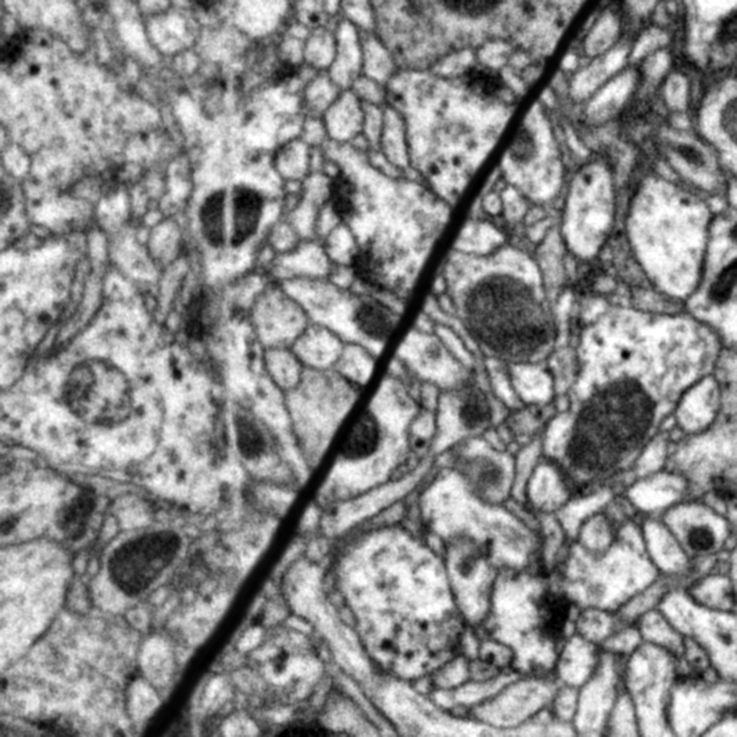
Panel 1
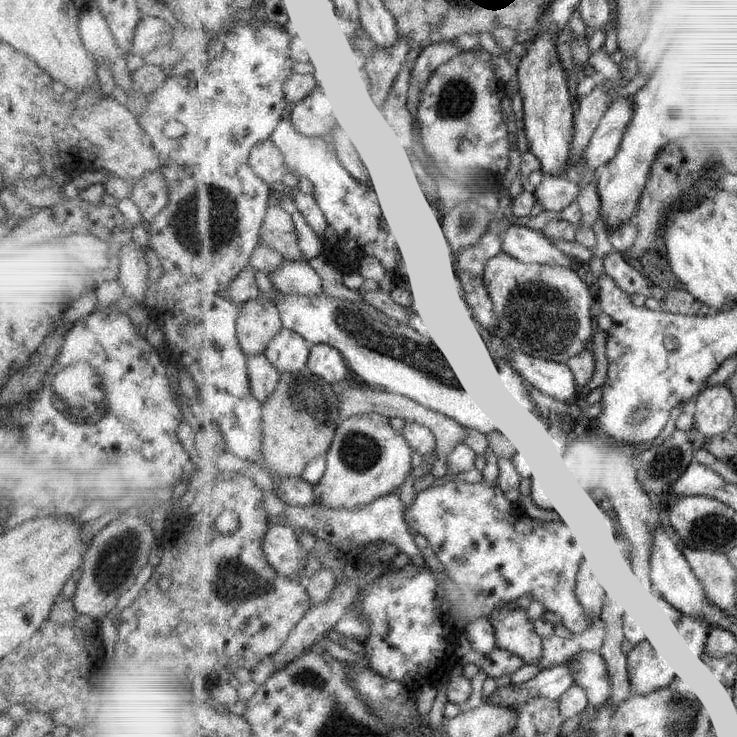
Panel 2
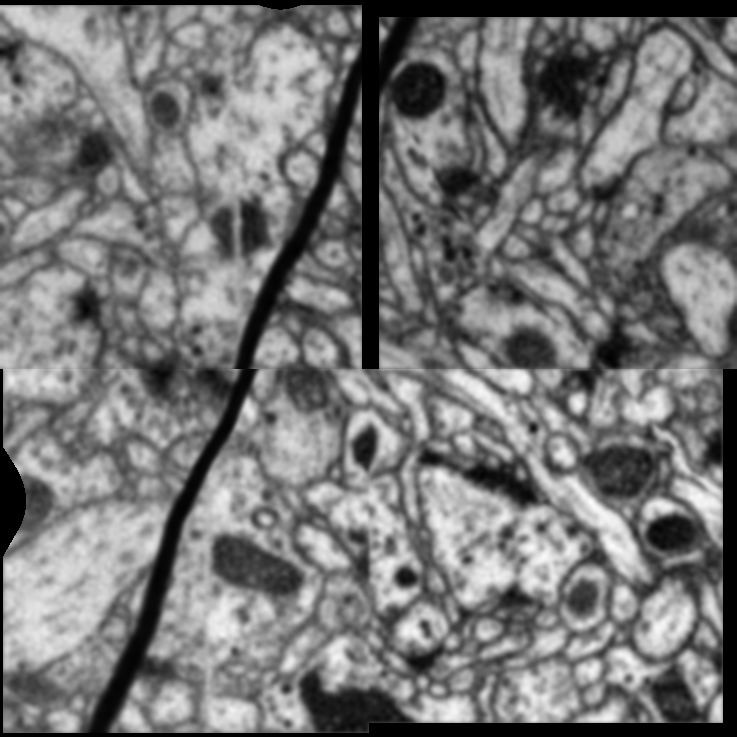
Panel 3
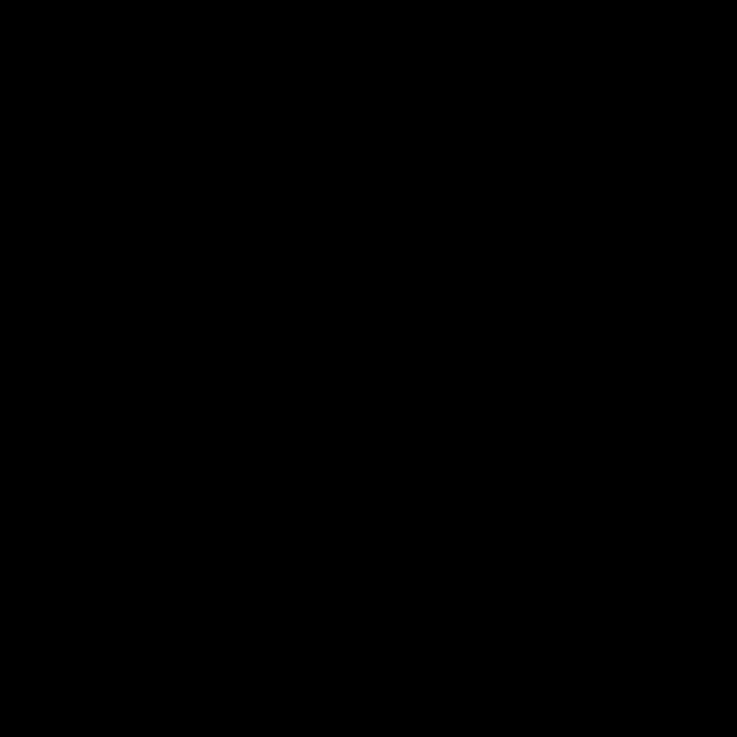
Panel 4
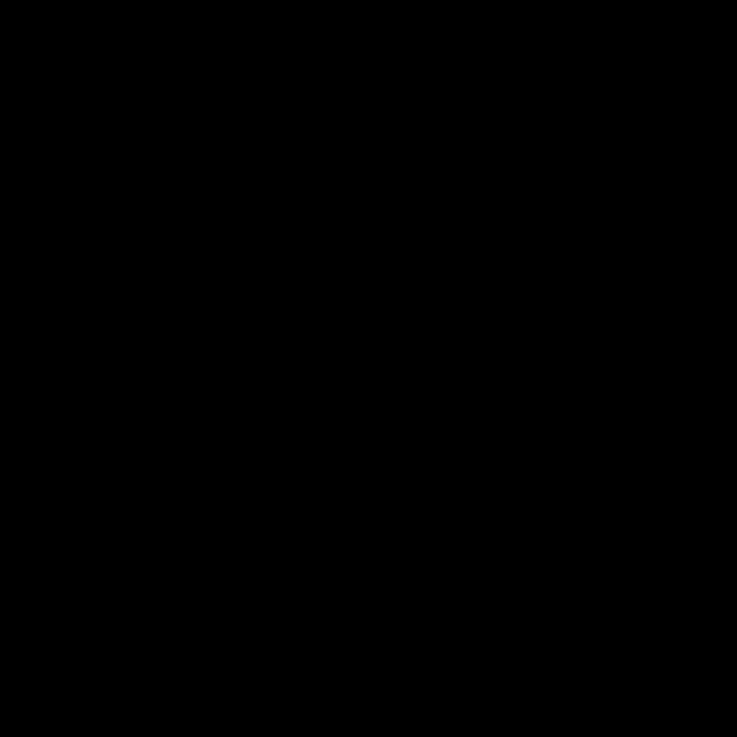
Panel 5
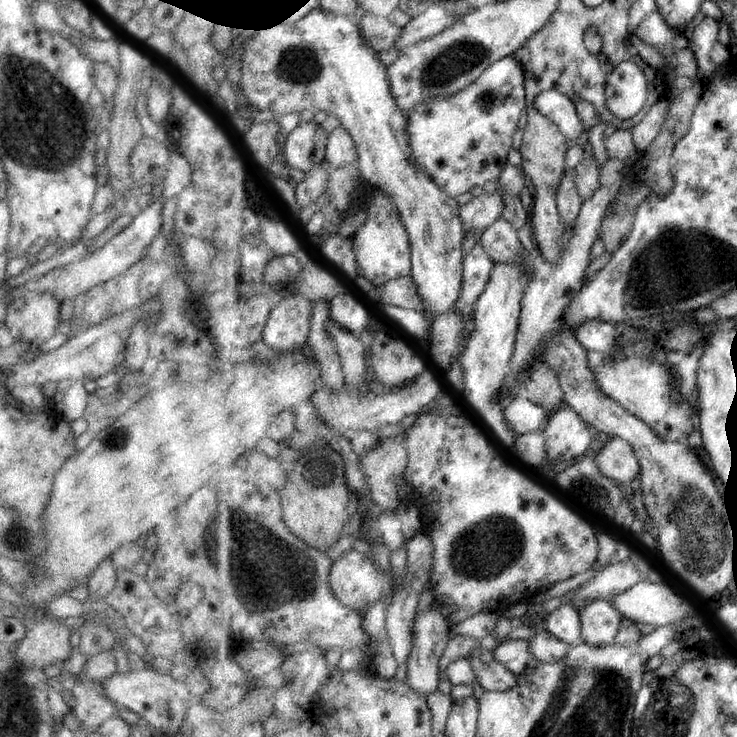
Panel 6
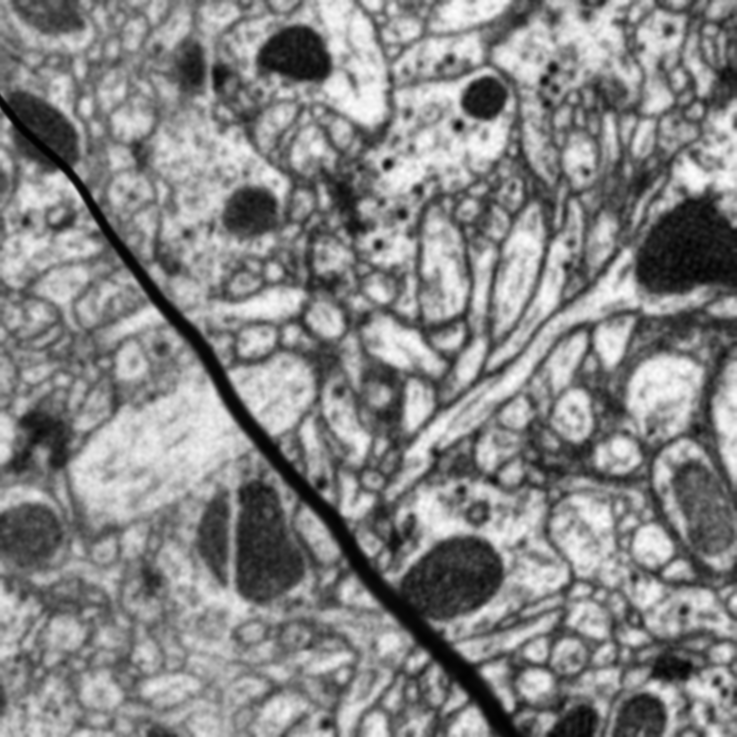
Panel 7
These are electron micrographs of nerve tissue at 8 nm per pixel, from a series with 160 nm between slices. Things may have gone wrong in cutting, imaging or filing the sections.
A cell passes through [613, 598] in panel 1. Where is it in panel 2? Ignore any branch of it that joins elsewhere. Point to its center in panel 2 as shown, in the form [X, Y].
[515, 631]

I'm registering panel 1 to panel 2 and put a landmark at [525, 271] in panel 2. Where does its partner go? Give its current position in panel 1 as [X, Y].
[488, 270]

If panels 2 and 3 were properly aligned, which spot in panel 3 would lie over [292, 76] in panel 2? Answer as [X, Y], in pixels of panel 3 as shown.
[328, 87]

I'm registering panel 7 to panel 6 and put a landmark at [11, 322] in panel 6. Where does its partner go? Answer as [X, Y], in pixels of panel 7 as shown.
[12, 322]

